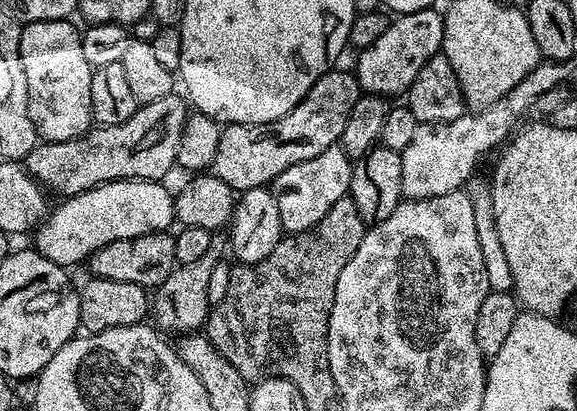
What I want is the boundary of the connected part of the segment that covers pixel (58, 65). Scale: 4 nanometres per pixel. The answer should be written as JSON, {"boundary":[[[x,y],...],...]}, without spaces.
{"boundary":[[[70,18],[27,23],[21,33],[19,60],[25,69],[29,121],[42,142],[73,141],[93,126],[89,85],[93,68],[81,50],[83,36]]]}

